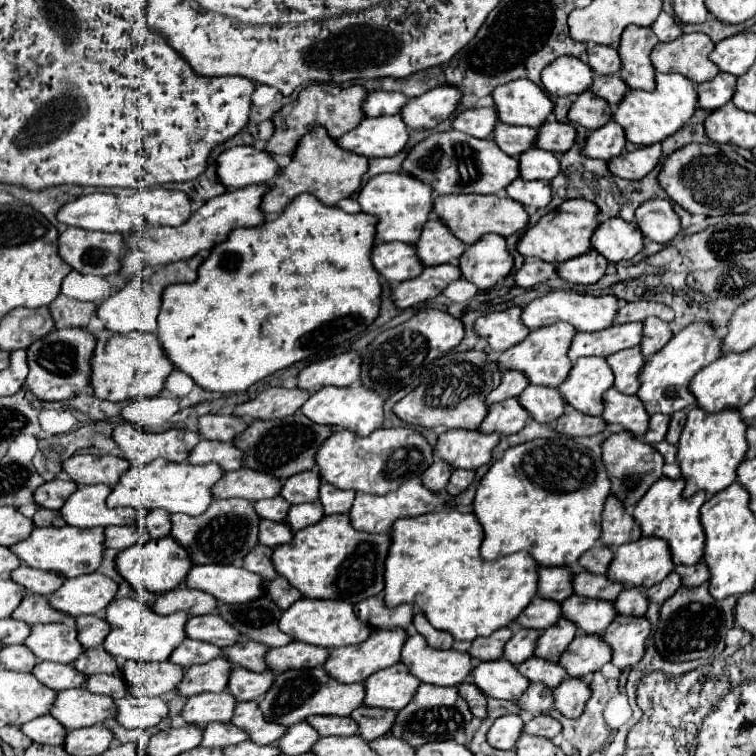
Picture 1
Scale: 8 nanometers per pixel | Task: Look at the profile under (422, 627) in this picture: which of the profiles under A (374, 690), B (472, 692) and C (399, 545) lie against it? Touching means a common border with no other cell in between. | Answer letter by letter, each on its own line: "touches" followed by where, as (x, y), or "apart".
A: apart
B: apart
C: touches (435, 626)

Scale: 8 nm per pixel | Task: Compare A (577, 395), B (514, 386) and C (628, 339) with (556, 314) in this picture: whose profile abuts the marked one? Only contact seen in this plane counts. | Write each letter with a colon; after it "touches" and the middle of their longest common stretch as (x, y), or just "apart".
A: apart
B: apart
C: touches (597, 330)

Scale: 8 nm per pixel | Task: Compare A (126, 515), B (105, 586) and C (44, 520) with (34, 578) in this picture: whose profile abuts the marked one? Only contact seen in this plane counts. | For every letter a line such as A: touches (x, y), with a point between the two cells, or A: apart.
A: apart
B: touches (59, 588)
C: apart

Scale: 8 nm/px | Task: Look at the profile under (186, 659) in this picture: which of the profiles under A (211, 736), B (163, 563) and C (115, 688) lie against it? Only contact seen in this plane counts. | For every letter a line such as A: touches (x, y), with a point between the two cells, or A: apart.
A: apart
B: apart
C: apart

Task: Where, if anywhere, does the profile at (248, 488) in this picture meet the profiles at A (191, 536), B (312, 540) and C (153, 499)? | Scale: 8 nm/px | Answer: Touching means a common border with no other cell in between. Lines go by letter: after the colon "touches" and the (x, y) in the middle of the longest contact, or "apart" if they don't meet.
A: touches (234, 497)
B: apart
C: touches (216, 483)

